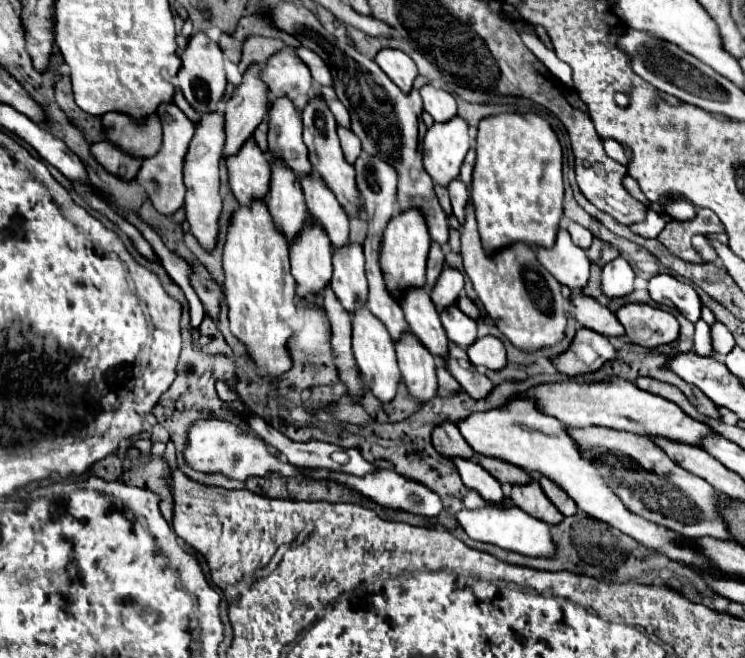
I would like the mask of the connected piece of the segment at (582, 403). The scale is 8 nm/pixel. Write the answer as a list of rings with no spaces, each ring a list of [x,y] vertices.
[[[613,378],[609,382],[599,384],[581,384],[577,380],[565,380],[559,384],[543,384],[537,388],[531,388],[525,392],[525,396],[537,398],[537,406],[545,414],[553,414],[557,420],[561,420],[569,428],[589,428],[589,426],[603,426],[613,430],[625,430],[639,436],[661,436],[679,444],[689,444],[701,448],[701,438],[705,434],[713,434],[713,430],[689,418],[683,410],[677,410],[673,402],[649,394],[645,390],[639,390],[633,382],[627,382],[623,378]]]

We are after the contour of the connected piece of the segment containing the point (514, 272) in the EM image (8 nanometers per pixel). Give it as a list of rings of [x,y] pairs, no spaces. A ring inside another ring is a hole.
[[[473,204],[467,206],[467,220],[461,234],[461,256],[463,270],[471,278],[485,312],[515,348],[537,352],[541,348],[551,348],[565,338],[567,302],[561,294],[561,284],[539,264],[535,250],[525,244],[513,244],[489,258],[481,246]]]

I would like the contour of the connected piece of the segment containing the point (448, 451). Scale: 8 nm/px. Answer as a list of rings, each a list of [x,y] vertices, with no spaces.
[[[449,422],[435,428],[433,446],[445,458],[465,458],[465,460],[475,458],[473,450],[469,450],[469,444],[465,442],[465,438],[461,438],[461,432],[457,430],[457,426],[453,426]]]

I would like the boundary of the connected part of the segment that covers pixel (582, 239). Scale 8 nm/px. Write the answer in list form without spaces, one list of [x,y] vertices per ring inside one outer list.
[[[569,222],[567,230],[569,230],[569,234],[571,234],[571,238],[573,238],[573,244],[575,244],[575,246],[579,246],[579,248],[583,248],[583,250],[587,250],[587,248],[591,246],[593,234],[591,234],[587,228],[579,226],[577,222]]]

